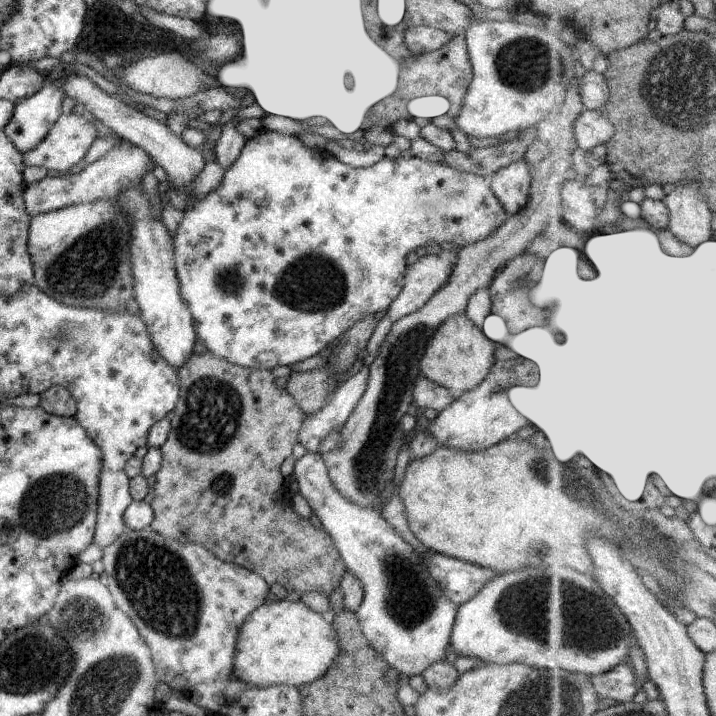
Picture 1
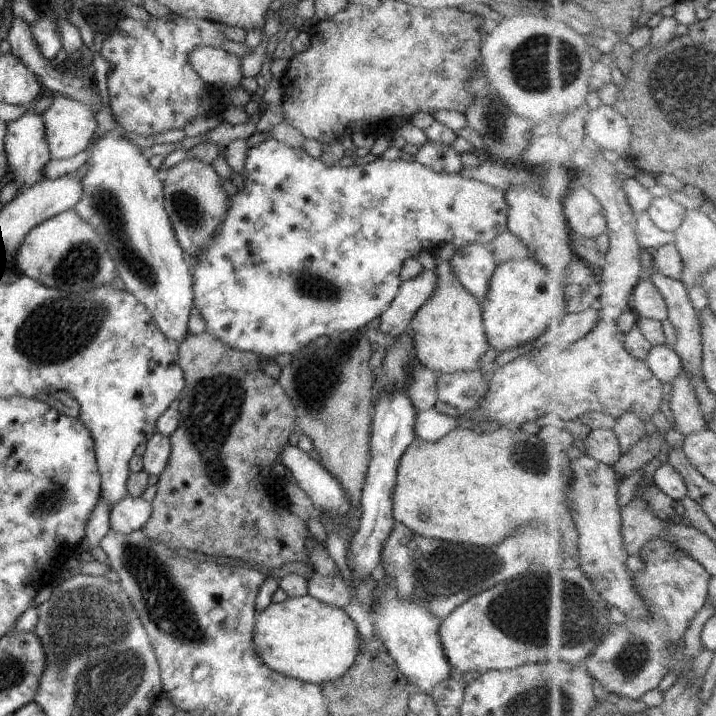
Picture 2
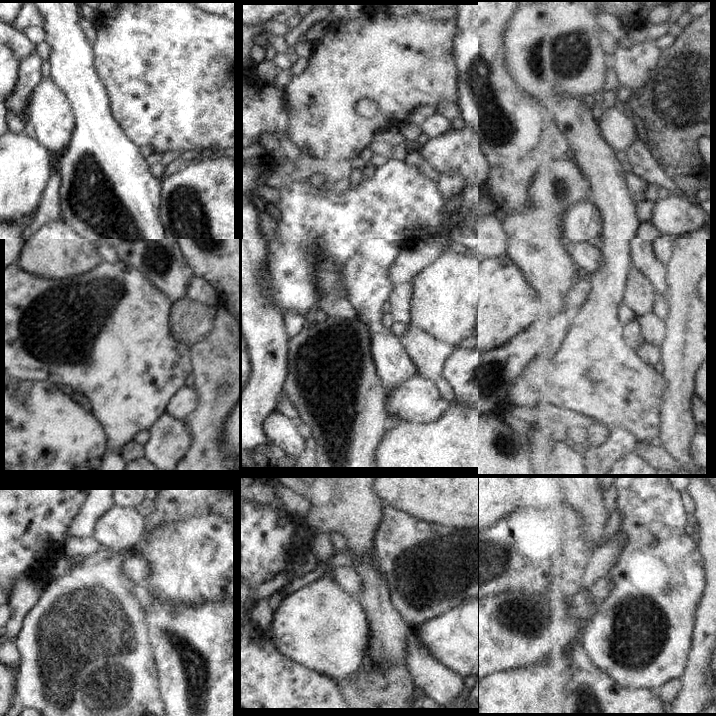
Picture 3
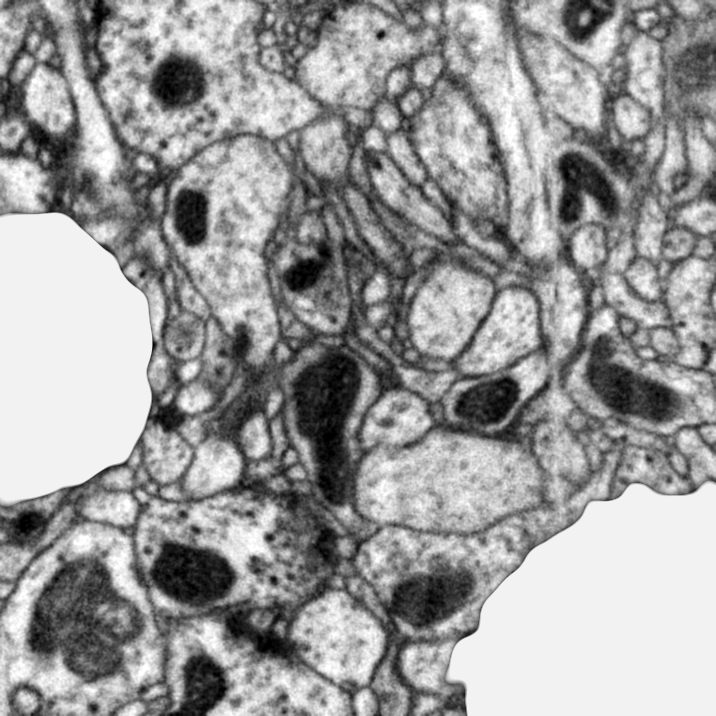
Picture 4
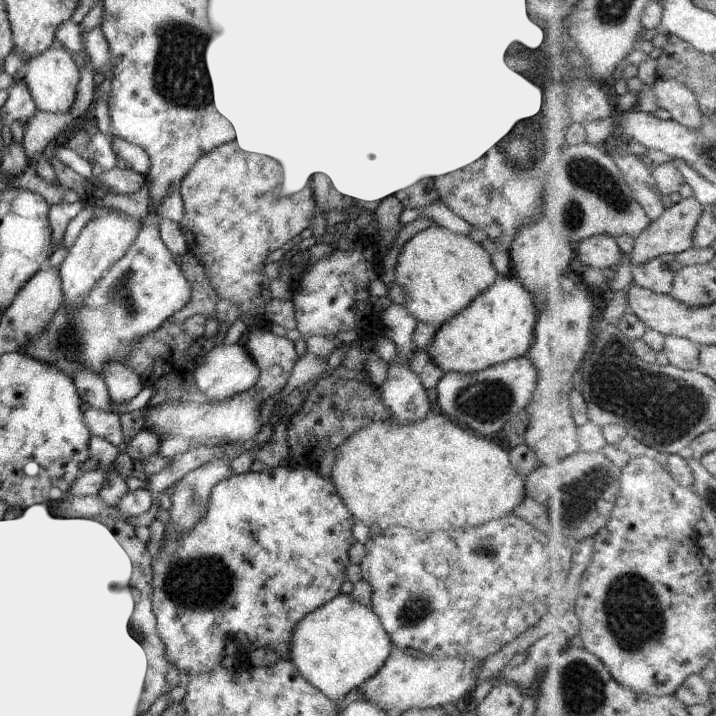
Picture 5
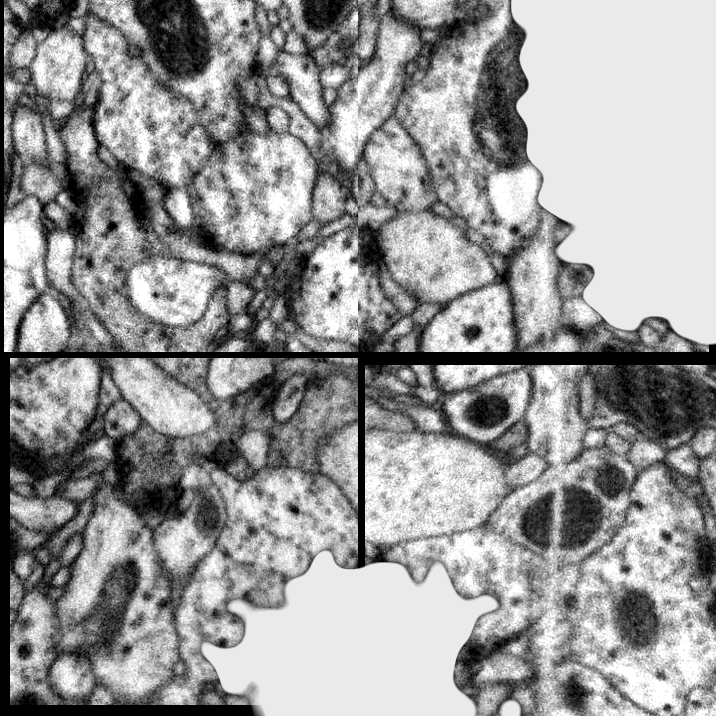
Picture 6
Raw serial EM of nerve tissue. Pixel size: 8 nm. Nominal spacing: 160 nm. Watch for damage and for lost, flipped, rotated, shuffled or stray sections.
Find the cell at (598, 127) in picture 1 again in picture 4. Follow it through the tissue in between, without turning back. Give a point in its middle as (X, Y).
(633, 122)

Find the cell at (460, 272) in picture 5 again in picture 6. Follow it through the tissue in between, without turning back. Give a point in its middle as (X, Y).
(428, 257)

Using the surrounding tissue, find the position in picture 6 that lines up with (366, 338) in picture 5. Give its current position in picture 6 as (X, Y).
(360, 336)

